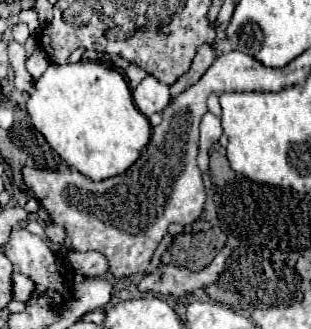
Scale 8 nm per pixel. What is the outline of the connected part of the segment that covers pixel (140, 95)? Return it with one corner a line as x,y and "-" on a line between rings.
147,75
139,87
133,89
133,101
139,107
139,111
143,115
153,115
163,111
169,101
171,101
171,93
169,93
169,85
157,81
153,75

